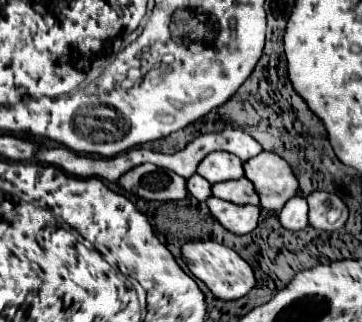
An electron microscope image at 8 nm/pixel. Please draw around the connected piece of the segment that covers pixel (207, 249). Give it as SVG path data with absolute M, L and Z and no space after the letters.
M188 241L182 245L182 259L190 273L200 279L216 299L234 301L244 297L256 283L252 267L230 247L220 245L216 241Z

